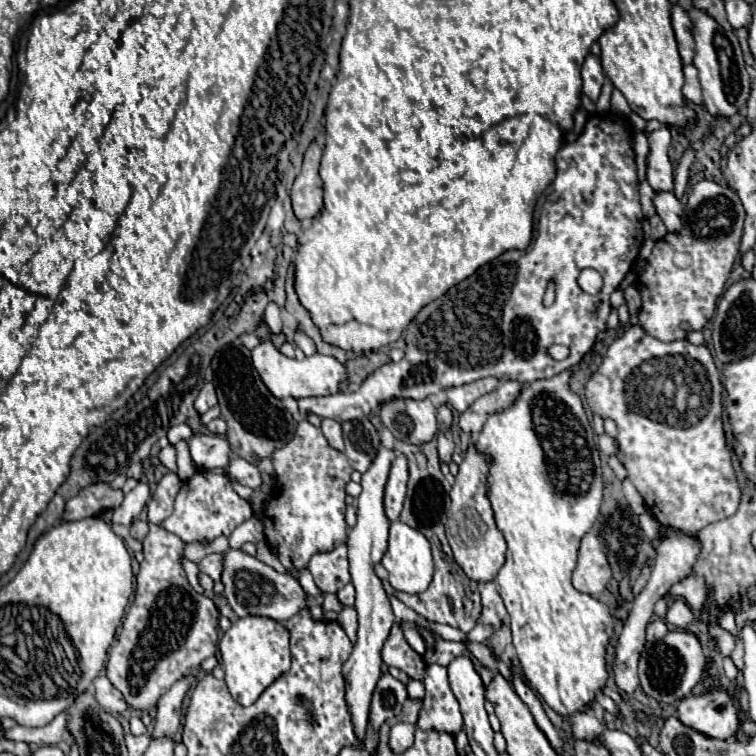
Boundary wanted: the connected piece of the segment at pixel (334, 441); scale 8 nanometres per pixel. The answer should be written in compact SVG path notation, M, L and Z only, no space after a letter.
M322 419L322 433L328 439L332 449L344 451L344 441L342 441L342 427L334 419Z

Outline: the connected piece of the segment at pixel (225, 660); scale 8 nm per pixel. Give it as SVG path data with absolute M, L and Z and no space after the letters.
M250 615L234 621L232 627L222 635L218 647L230 695L244 707L252 705L274 679L290 669L288 629L268 617Z

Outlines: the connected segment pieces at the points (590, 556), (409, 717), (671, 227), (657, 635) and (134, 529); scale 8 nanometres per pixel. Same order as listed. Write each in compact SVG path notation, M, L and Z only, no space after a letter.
M586 533L580 541L578 563L572 575L572 583L578 591L588 595L600 595L612 577L610 563L594 533Z
M408 699L406 703L404 703L404 709L402 709L402 713L396 717L396 721L404 721L404 723L416 723L416 719L418 719L418 711L420 711L420 701L412 701L412 699Z
M656 193L654 205L656 205L656 213L662 217L668 233L680 231L684 207L682 207L682 203L674 197L674 193Z
M656 619L656 621L650 621L648 627L646 627L646 639L652 643L656 639L662 639L664 635L668 633L668 627L662 619Z
M136 519L136 521L132 523L132 527L130 527L130 535L132 535L134 539L142 541L142 539L148 535L148 523L142 521L142 519Z

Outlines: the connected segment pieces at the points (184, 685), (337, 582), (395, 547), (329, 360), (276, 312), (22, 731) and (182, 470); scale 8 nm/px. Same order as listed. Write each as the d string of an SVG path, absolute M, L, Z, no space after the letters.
M184 677L172 689L158 701L158 713L156 713L156 723L152 729L152 737L168 737L172 739L180 727L180 707L186 691L190 689L194 677Z
M346 545L336 547L334 551L314 555L308 565L318 589L322 593L336 593L340 591L346 583L350 583L350 573L348 573L348 555L346 555Z
M392 521L390 523L388 549L382 557L382 565L388 571L388 581L396 591L404 591L404 593L422 593L422 591L426 591L430 581L432 581L432 573L434 573L428 539L420 531L408 527L406 523Z
M262 341L258 347L252 349L252 363L258 371L258 375L262 377L264 385L270 389L272 395L276 395L278 399L282 397L318 397L318 395L334 395L340 391L340 383L344 383L348 379L348 371L346 365L340 363L334 357L326 357L326 355L312 355L312 357L302 357L302 359L290 359L286 355L282 355L272 341Z
M270 301L270 303L266 305L264 317L266 317L268 327L270 327L274 333L278 333L278 331L280 331L280 325L282 325L282 319L280 319L280 307L278 307L274 301Z
M60 713L54 717L52 723L44 725L44 727L22 727L16 725L10 731L4 731L4 735L8 739L14 741L26 741L28 745L54 745L58 741L62 741L62 737L66 735L66 723L68 723L68 713Z
M178 441L176 443L176 451L178 451L178 473L176 475L180 479L192 477L196 473L196 467L192 465L192 457L190 457L190 451L188 451L186 441Z

